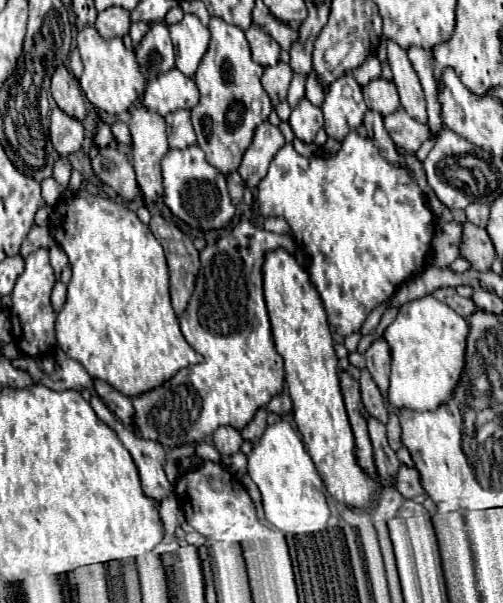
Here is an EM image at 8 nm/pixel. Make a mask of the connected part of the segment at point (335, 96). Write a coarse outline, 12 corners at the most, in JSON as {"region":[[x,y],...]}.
{"region":[[352,74],[330,86],[324,130],[336,140],[362,124],[366,104]]}

